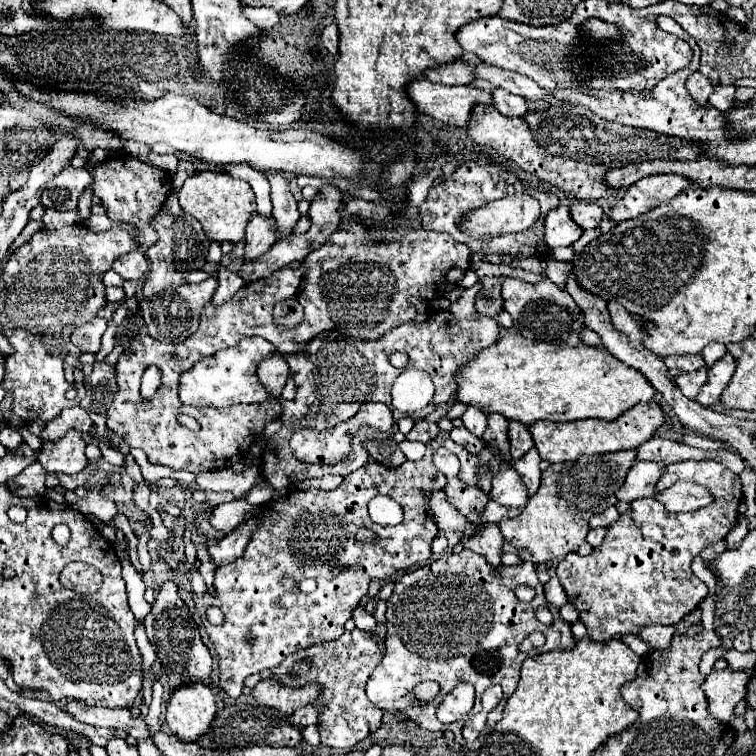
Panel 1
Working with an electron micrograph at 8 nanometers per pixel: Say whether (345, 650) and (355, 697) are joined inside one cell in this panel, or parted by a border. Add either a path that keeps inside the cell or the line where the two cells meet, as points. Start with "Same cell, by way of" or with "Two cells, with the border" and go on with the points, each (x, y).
Same cell, by way of (345, 699)

